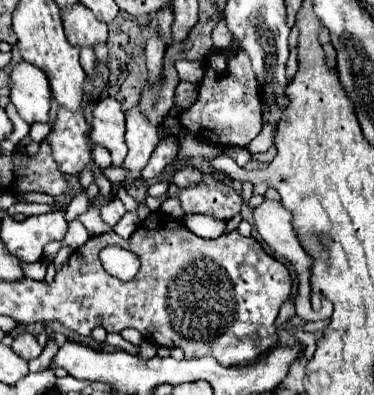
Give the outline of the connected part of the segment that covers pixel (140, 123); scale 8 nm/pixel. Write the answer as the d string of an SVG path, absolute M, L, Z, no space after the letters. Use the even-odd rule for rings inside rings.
M132 106L126 112L126 144L128 144L128 156L124 160L124 168L130 170L130 176L126 180L134 182L140 174L140 170L148 164L152 152L160 144L158 136L158 124L152 124L142 112L140 106Z

